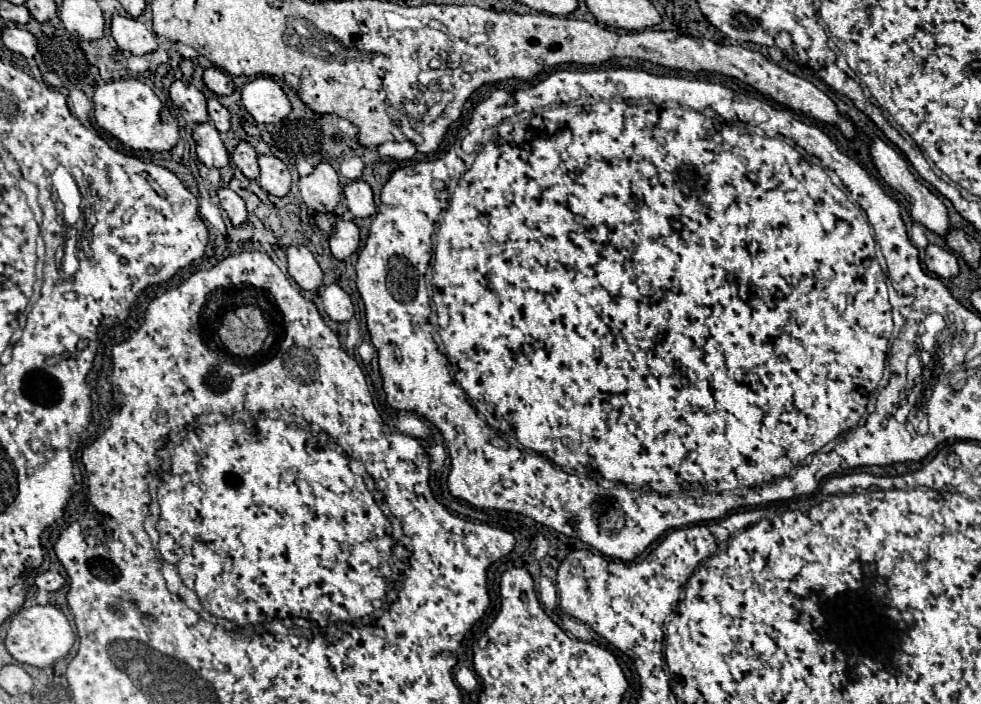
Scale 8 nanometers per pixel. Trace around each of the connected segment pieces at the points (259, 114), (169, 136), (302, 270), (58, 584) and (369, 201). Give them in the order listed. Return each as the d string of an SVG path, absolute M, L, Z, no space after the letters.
M258 76L256 80L244 84L242 104L258 124L276 124L292 110L280 84L268 76Z
M128 78L128 80L116 80L116 82L106 82L104 86L98 86L94 92L94 118L96 124L100 128L104 128L106 132L110 132L112 136L116 136L124 146L132 148L132 150L150 150L150 152L164 152L170 150L172 146L176 146L178 138L180 138L180 130L178 130L178 120L170 114L168 110L168 118L162 116L164 112L164 104L160 102L160 98L154 94L154 90L150 86L146 86L140 80Z
M288 246L286 258L288 274L296 280L296 284L302 290L316 290L322 284L322 270L314 260L314 254L306 246Z
M48 570L48 572L36 576L36 586L38 586L40 590L54 592L54 590L62 588L62 584L64 584L64 578L62 578L58 572L50 572L50 570Z
M354 180L354 182L346 184L344 186L344 196L348 200L346 204L348 204L350 212L356 218L364 218L364 216L374 216L376 214L372 188L364 180Z

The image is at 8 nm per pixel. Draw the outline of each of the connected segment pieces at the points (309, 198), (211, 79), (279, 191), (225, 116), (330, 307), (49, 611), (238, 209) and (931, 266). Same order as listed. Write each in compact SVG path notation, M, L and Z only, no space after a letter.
M318 162L312 174L300 178L298 186L304 204L316 212L332 212L340 202L342 186L338 182L338 172L328 162Z
M206 68L204 70L204 82L206 82L206 86L214 92L214 94L218 94L218 96L222 96L222 94L232 94L234 92L234 82L232 82L232 76L230 74L226 74L224 70L220 70L220 68Z
M258 156L260 186L272 196L286 196L290 192L290 170L276 156Z
M216 98L208 100L208 114L210 114L210 122L218 128L218 132L230 130L230 112Z
M330 284L330 286L324 288L322 302L324 302L326 314L334 322L348 322L354 316L352 300L350 300L350 296L338 284Z
M30 606L22 608L20 612L14 614L10 620L10 628L6 632L6 650L20 662L20 664L30 664L38 668L52 666L56 660L64 658L72 644L74 644L74 632L70 628L68 618L54 606Z
M226 186L220 188L218 190L218 200L220 200L220 206L226 210L226 214L228 214L230 222L234 226L246 222L246 204L234 190L230 190Z
M930 244L926 248L924 264L930 272L938 274L940 278L952 278L952 276L958 276L958 272L960 272L958 258L954 256L954 252L944 250L940 246L934 246L934 244Z

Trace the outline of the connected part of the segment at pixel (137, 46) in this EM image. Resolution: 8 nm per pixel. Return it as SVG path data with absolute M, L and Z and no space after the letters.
M112 16L110 32L116 44L132 54L142 56L154 52L158 46L158 36L152 30L148 30L140 20L128 16Z

